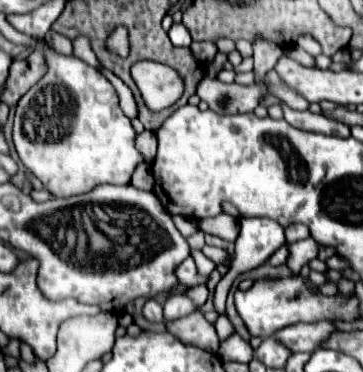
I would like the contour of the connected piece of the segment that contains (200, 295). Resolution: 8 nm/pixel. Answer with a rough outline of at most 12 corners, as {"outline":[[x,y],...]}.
{"outline":[[190,288],[184,293],[199,310],[208,299],[208,289]]}

